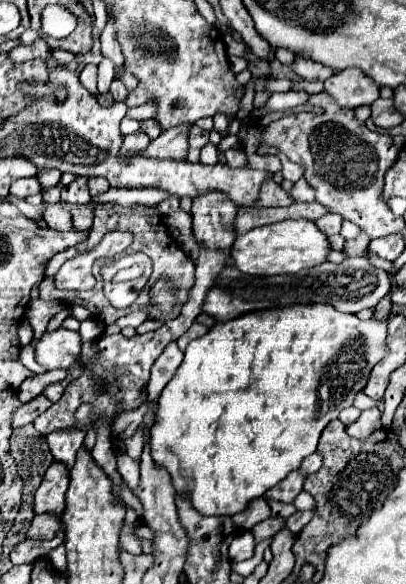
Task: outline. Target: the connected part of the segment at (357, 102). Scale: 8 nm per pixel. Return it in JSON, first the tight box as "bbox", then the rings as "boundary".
{"bbox":[323,68,379,108],"boundary":[[[357,68],[341,70],[333,74],[329,80],[325,80],[323,84],[325,84],[325,92],[339,106],[345,106],[345,108],[373,104],[379,98],[377,84]]]}

